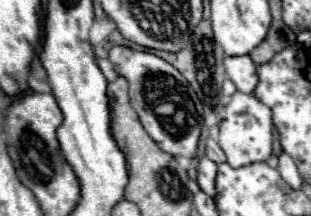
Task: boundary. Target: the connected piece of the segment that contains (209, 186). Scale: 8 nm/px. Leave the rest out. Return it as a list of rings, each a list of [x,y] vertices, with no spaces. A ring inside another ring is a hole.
[[[203,156],[199,160],[199,168],[197,168],[197,182],[199,182],[201,190],[207,192],[209,196],[215,194],[215,174],[217,174],[217,164],[213,160],[209,160],[207,156]]]

